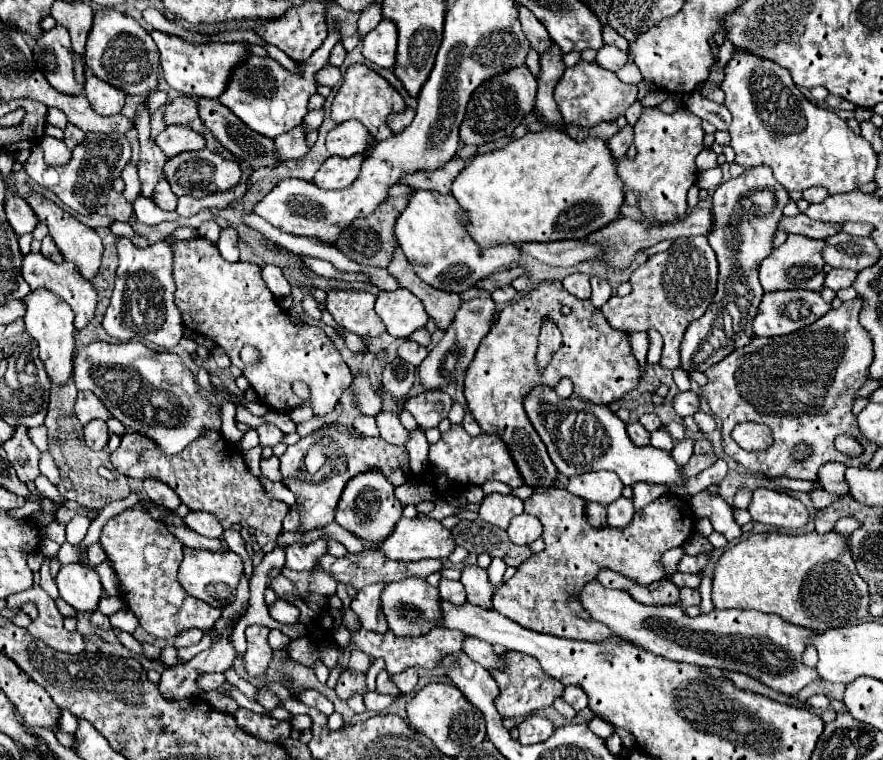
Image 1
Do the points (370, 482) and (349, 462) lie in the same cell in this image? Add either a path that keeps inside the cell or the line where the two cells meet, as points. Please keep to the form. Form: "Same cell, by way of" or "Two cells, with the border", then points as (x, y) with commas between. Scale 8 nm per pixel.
Two cells, with the border (334, 522), (342, 494), (349, 481), (353, 480), (353, 477), (360, 476), (361, 473), (366, 472), (382, 472), (382, 476), (385, 476), (394, 487)

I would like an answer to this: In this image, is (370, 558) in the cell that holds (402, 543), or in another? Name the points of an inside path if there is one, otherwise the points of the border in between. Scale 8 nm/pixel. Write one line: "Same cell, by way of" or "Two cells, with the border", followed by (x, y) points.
Two cells, with the border (377, 545), (389, 559), (397, 561), (420, 561), (428, 558), (442, 560)

